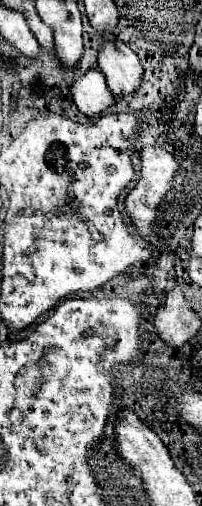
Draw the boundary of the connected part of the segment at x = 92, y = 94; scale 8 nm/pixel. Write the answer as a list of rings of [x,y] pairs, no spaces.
[[[96,67],[88,69],[84,75],[80,75],[70,85],[70,91],[72,91],[72,99],[74,99],[76,107],[88,117],[102,113],[104,109],[108,109],[110,105],[116,103],[116,97],[106,87],[106,79],[104,79],[102,71],[98,71]]]

